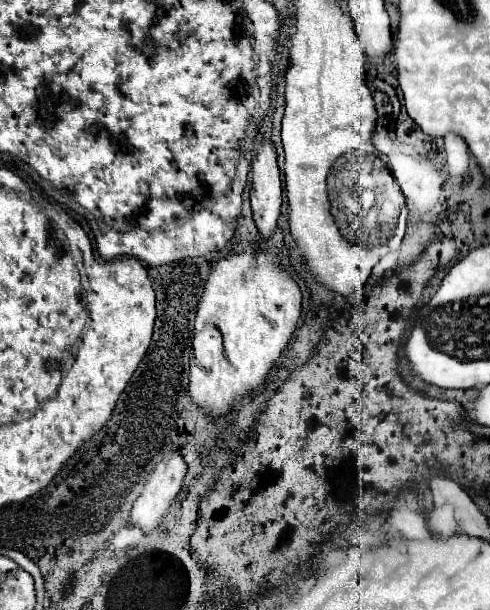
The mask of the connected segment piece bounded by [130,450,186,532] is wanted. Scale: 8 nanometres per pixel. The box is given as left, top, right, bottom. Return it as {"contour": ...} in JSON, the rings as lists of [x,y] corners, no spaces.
{"contour":[[[180,450],[168,452],[150,472],[140,496],[134,502],[130,522],[144,532],[152,532],[168,512],[176,494],[182,488],[186,464]]]}

